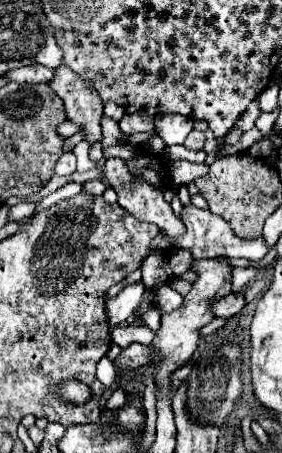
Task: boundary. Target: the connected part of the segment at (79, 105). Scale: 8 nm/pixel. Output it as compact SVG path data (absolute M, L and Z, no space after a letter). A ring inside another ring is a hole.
M60 65L56 69L56 77L50 83L54 93L62 97L66 105L66 113L72 123L82 125L84 139L94 143L102 139L100 131L100 117L102 117L102 101L94 89L90 89L88 81L82 81L78 73L72 69L66 69L66 65Z

